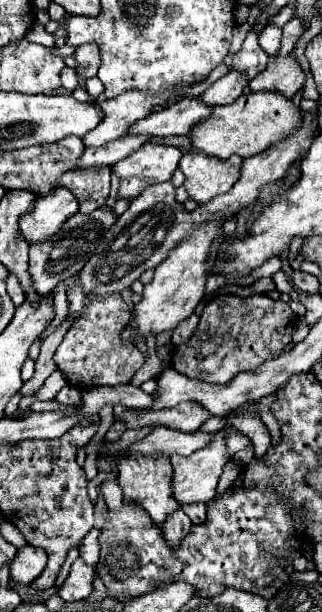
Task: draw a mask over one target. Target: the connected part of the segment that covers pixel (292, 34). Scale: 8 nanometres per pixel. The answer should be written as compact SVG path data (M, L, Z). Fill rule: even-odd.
M292 17L286 25L284 25L284 37L282 37L282 47L278 51L278 55L288 55L294 49L294 43L298 41L298 37L304 33L304 21L300 17Z

